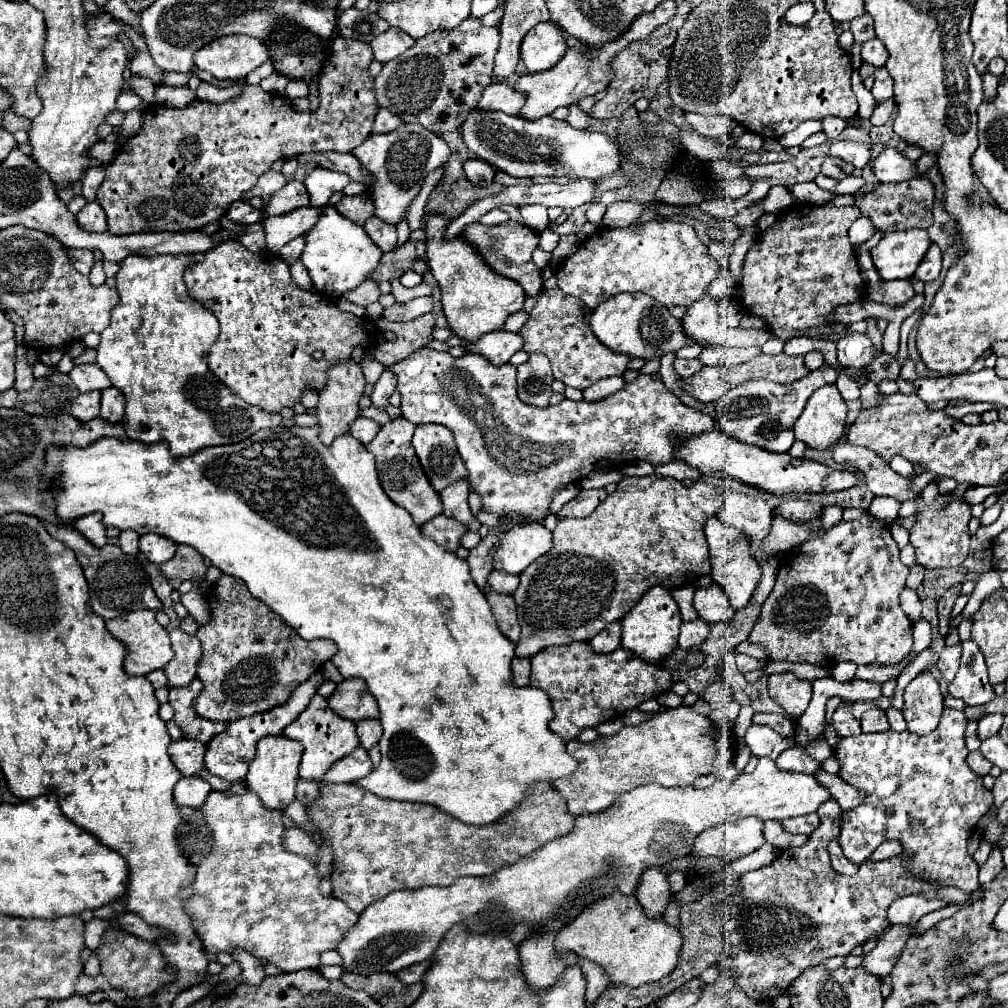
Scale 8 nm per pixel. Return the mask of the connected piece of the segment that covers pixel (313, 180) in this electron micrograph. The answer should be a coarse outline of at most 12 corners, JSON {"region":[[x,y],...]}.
{"region":[[315,168],[305,178],[311,206],[327,206],[349,176]]}

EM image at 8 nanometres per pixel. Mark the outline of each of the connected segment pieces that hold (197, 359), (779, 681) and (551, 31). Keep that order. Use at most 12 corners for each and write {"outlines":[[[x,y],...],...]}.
{"outlines":[[[191,254],[129,256],[97,364],[173,456],[281,426],[221,386]],[[769,676],[769,696],[795,720],[809,706],[811,682]],[[541,22],[521,42],[527,72],[545,72],[561,60],[561,30]]]}

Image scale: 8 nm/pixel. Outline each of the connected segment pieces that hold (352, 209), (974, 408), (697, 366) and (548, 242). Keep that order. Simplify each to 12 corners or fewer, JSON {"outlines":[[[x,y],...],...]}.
{"outlines":[[[343,196],[335,204],[341,216],[363,226],[373,206],[361,196]],[[949,402],[945,414],[961,420],[969,412],[987,412],[991,404]],[[676,357],[674,368],[682,378],[699,371],[703,363],[699,359]],[[546,229],[539,234],[539,247],[552,252],[559,235]]]}

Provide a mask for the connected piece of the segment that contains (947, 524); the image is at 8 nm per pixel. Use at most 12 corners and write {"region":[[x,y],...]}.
{"region":[[939,494],[921,502],[909,544],[925,568],[961,566],[971,504]]}

